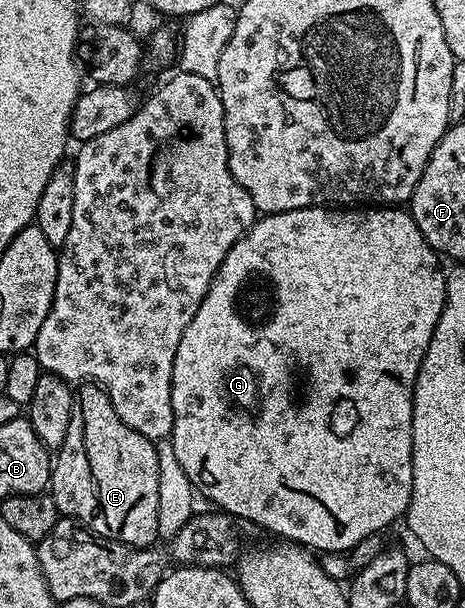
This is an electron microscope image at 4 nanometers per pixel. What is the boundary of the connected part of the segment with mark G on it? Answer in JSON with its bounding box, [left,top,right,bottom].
[171,204,447,552]

